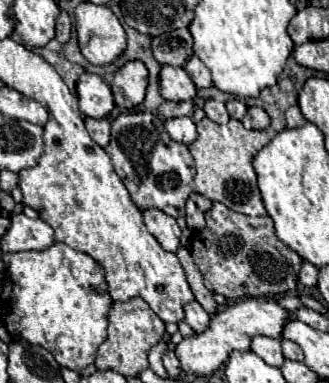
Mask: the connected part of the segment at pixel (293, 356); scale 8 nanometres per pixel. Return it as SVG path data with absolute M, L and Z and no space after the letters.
M282 340L282 350L284 350L284 356L290 358L290 360L298 360L302 362L304 360L304 352L300 350L300 346L292 340Z

